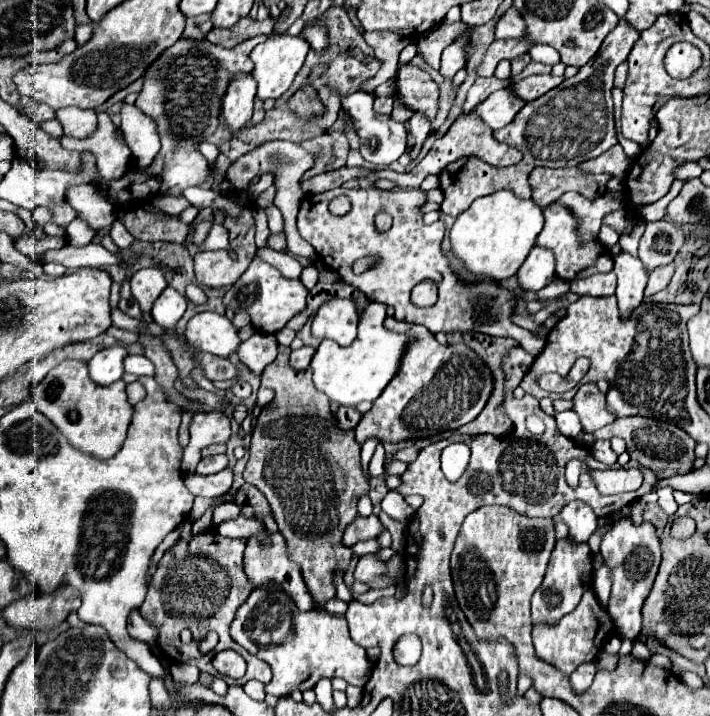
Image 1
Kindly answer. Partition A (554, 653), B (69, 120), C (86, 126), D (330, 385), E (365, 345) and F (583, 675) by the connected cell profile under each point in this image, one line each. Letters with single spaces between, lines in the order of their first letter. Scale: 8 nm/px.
A
B C
D E
F

